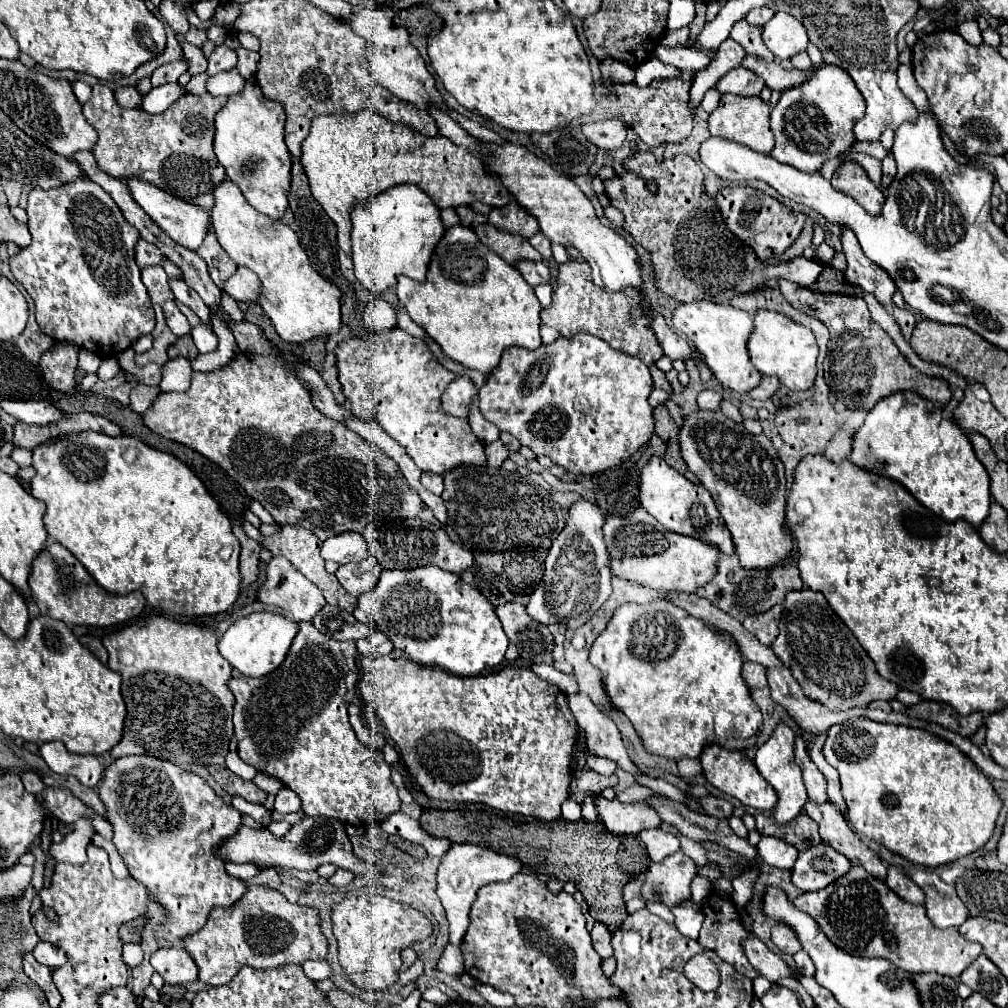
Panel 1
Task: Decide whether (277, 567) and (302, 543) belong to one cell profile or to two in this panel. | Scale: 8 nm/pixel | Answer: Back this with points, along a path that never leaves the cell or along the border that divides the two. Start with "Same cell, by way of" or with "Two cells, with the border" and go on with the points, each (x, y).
Two cells, with the border (273, 557), (283, 556), (290, 560), (310, 582), (313, 582), (322, 591), (327, 603)

